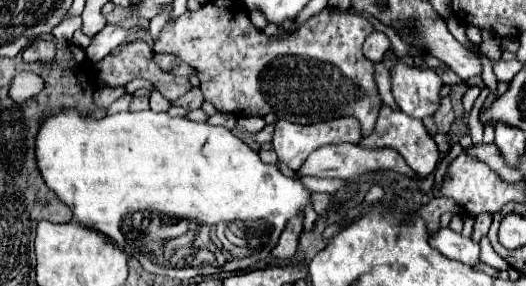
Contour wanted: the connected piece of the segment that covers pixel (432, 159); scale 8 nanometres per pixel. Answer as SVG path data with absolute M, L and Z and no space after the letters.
M388 105L382 107L382 111L380 111L380 115L378 115L378 121L376 121L374 133L368 135L368 137L364 137L358 145L360 145L360 147L366 147L366 149L384 149L384 147L394 149L394 151L400 153L400 155L406 159L406 163L408 163L416 173L420 173L422 177L424 177L424 175L426 175L426 177L432 175L434 169L436 169L438 163L440 163L440 149L438 149L438 145L434 143L434 139L428 135L428 131L424 129L422 121L412 119L412 117L408 117L408 115L402 113L402 111L400 111L400 113L398 113L398 111L392 111Z

